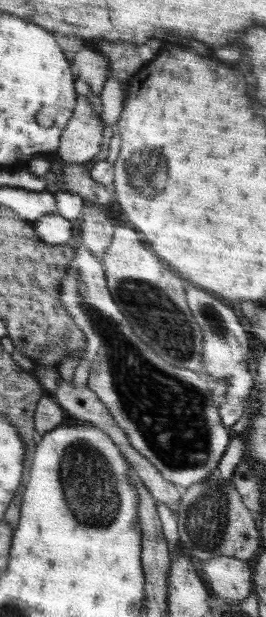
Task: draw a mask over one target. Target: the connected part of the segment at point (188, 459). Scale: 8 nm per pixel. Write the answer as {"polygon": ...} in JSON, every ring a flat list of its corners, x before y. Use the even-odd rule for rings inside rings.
{"polygon":[[83,238,77,242,74,251,75,258,71,259,69,267,63,273,59,300,87,340,83,358,91,364,88,388,105,404,115,424,127,435,128,443,163,474,165,481,183,488,207,481,207,477,211,477,211,473,218,468,219,461,233,437,231,430,223,426,219,407,211,399,212,385,195,371,165,362,139,340,111,298,103,264,84,245]]}

